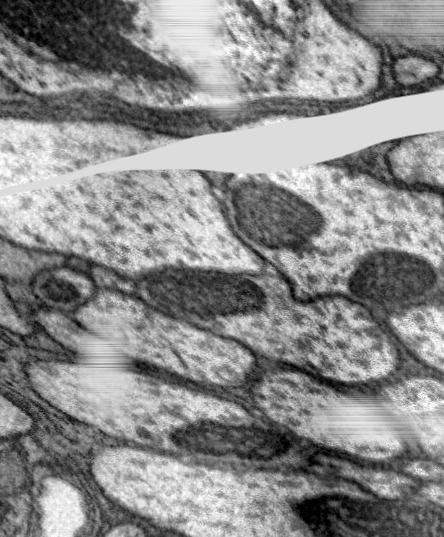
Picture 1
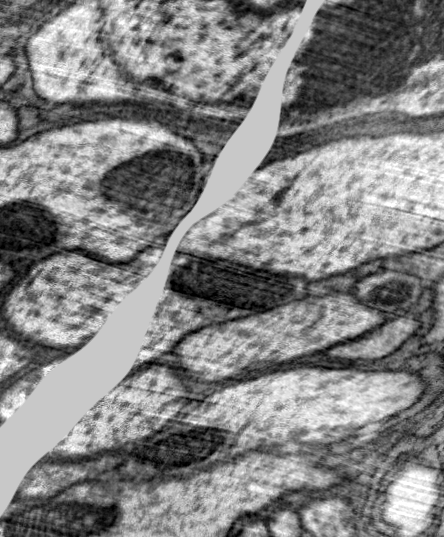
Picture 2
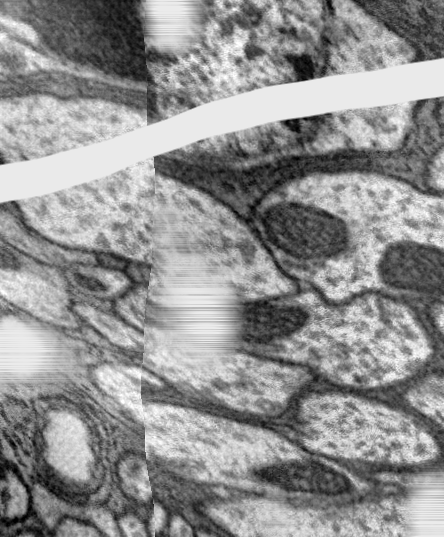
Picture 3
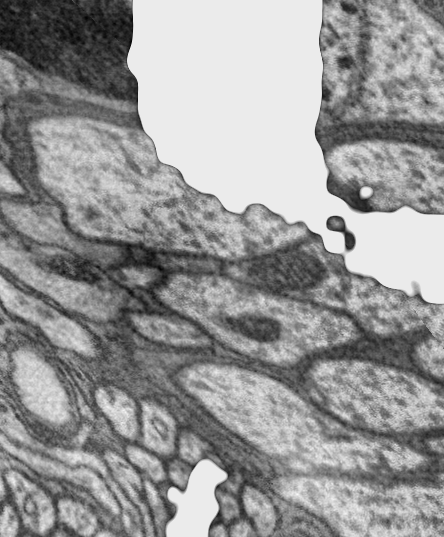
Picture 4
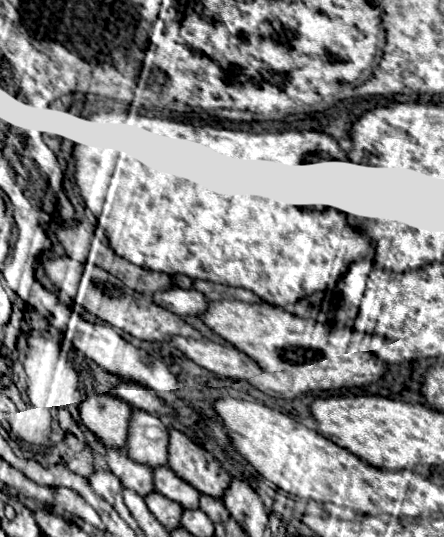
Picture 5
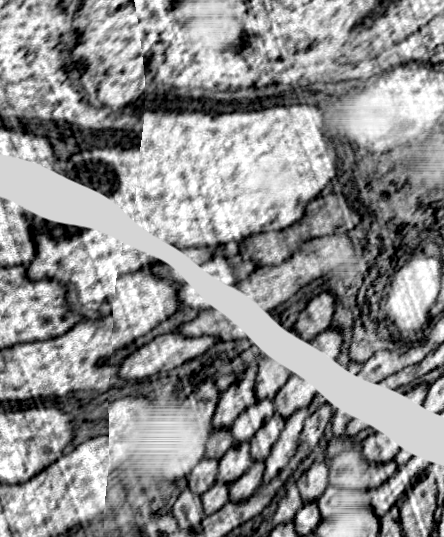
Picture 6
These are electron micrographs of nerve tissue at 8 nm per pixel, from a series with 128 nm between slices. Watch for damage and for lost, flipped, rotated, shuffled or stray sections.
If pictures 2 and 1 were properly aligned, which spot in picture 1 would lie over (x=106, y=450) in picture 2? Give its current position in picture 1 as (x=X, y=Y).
(x=358, y=453)

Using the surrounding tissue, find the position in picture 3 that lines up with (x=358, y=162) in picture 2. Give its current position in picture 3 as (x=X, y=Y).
(x=93, y=122)

